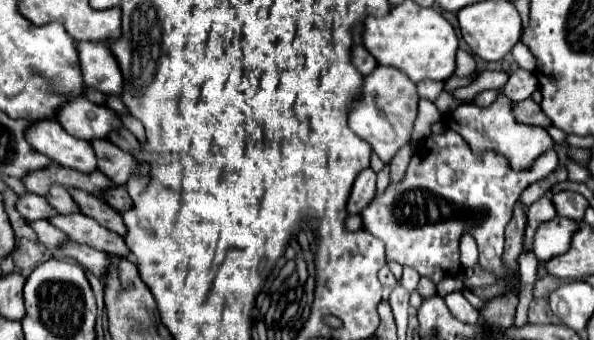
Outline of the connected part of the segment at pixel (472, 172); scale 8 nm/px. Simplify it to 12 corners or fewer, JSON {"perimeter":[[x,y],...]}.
{"perimeter":[[453,130],[429,136],[403,180],[361,212],[387,262],[441,282],[479,266],[507,284],[503,230],[545,152],[513,172]]}

